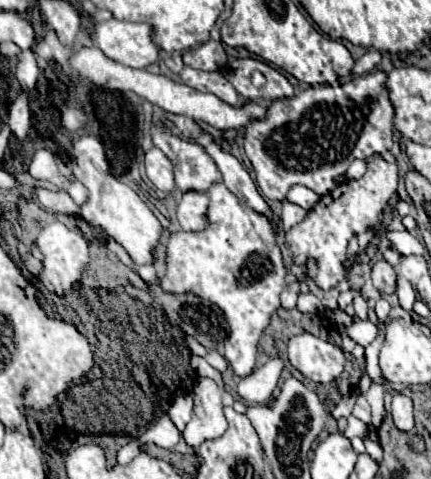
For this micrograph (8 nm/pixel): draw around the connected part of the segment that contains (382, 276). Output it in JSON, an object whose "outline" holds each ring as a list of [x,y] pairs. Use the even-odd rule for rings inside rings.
{"outline":[[[379,261],[379,263],[373,265],[371,279],[373,279],[373,285],[383,293],[391,295],[391,293],[397,291],[397,275],[387,261]]]}

